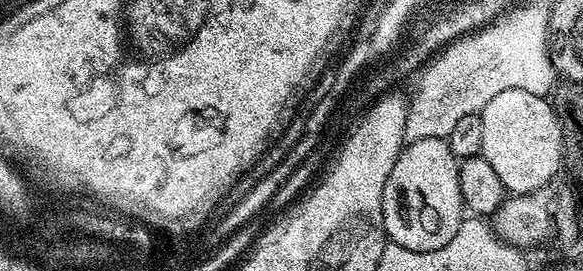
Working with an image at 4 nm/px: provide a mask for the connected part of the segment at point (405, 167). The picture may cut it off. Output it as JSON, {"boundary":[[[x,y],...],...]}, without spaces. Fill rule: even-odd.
{"boundary":[[[445,138],[416,140],[403,145],[392,172],[384,184],[384,228],[387,239],[416,252],[432,252],[444,248],[464,221],[460,196],[458,163]]]}

